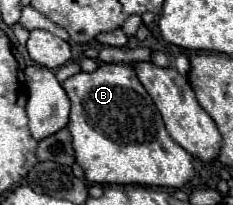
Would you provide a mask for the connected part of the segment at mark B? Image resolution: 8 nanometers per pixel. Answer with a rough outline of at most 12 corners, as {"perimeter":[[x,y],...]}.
{"perimeter":[[130,64],[62,88],[90,184],[182,188],[170,138]]}

